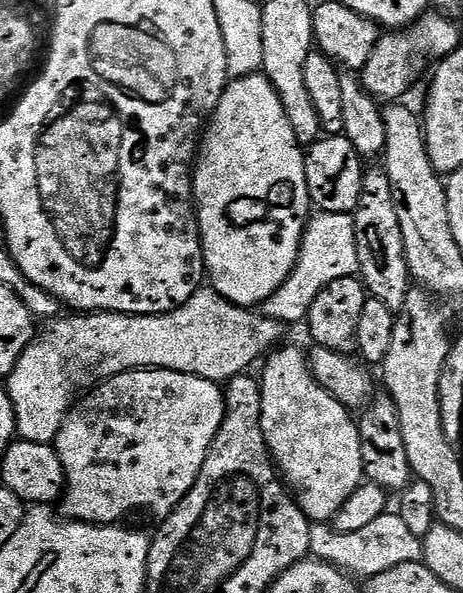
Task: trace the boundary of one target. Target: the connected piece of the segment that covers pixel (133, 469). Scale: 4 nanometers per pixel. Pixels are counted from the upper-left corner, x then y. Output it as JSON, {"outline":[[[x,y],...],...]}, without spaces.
{"outline":[[[160,369],[129,370],[122,374],[112,374],[109,378],[98,381],[96,385],[97,387],[82,402],[80,399],[65,415],[55,439],[55,449],[65,473],[65,489],[59,499],[59,507],[61,506],[62,510],[60,513],[70,522],[91,522],[95,526],[120,523],[121,517],[131,513],[132,510],[150,510],[153,514],[161,514],[160,516],[169,515],[185,499],[185,494],[195,484],[209,455],[209,449],[213,447],[215,436],[221,430],[225,419],[225,396],[222,387],[199,376]]]}

